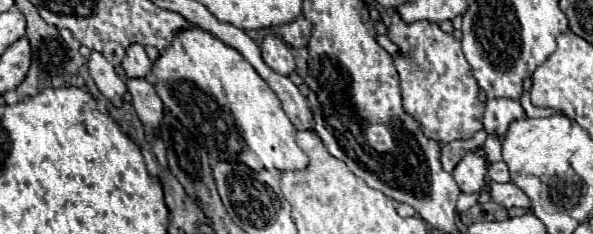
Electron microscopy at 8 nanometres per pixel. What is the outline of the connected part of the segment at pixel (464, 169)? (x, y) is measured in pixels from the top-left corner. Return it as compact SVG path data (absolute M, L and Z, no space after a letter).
M468 151L462 161L456 165L452 171L458 187L464 193L476 193L484 185L484 175L486 175L486 161L482 155L476 151Z

